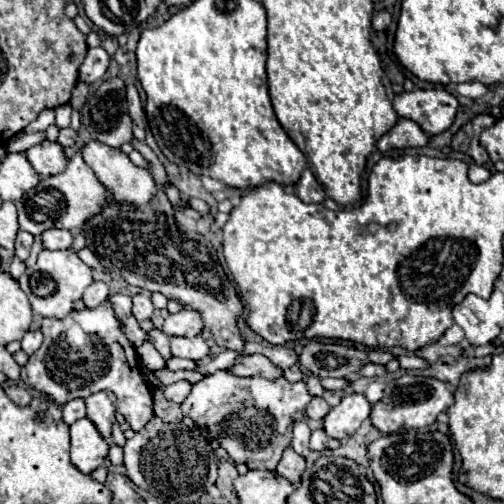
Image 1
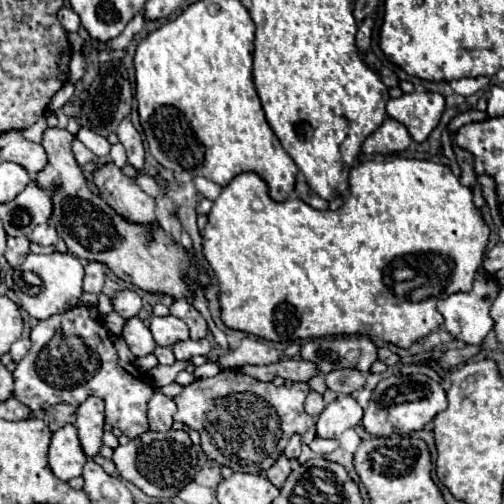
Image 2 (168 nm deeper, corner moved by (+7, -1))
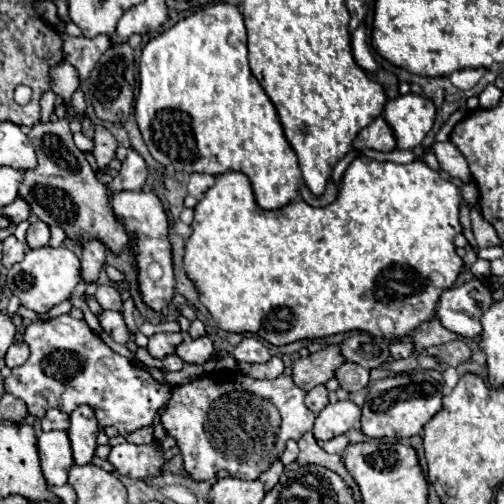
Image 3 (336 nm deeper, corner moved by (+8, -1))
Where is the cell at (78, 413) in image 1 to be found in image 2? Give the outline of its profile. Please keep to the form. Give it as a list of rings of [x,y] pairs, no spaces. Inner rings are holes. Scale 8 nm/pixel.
[[[61,403],[61,405],[49,407],[49,409],[45,411],[45,415],[43,415],[43,421],[45,421],[45,425],[49,427],[49,431],[53,433],[53,431],[65,427],[67,423],[75,423],[75,419],[77,419],[75,413],[77,413],[77,409],[75,409],[73,405]]]

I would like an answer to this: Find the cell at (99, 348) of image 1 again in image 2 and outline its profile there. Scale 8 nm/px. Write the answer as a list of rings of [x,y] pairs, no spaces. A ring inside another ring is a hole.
[[[77,305],[65,313],[39,321],[31,329],[31,343],[33,345],[29,353],[17,363],[17,369],[13,371],[13,397],[31,411],[49,409],[57,403],[79,407],[87,397],[95,395],[105,401],[105,421],[121,429],[123,435],[137,439],[141,433],[149,431],[147,403],[155,393],[149,375],[117,357],[111,335],[103,321],[91,319],[85,305]],[[53,361],[57,361],[55,371],[59,371],[59,377],[55,377],[55,373],[49,369]]]

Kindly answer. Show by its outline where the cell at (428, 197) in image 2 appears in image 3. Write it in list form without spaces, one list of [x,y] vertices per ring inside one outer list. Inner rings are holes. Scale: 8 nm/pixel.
[[[356,157],[344,173],[338,199],[322,209],[294,199],[282,209],[266,211],[258,207],[250,179],[244,173],[228,171],[216,177],[214,187],[204,193],[194,209],[184,269],[196,285],[202,305],[224,331],[258,333],[272,345],[330,337],[350,329],[368,331],[374,337],[388,340],[404,339],[418,329],[420,323],[434,317],[442,289],[452,287],[460,275],[464,263],[454,245],[454,237],[462,233],[460,203],[462,191],[420,161],[398,165],[392,161]],[[382,267],[390,267],[392,271],[384,275]],[[434,275],[442,277],[440,287],[434,285],[440,283],[440,279],[434,281]],[[398,279],[408,281],[404,283],[408,287],[408,297],[416,297],[416,303],[404,305],[404,301],[396,297],[394,287],[400,285]],[[378,283],[382,283],[382,289]]]

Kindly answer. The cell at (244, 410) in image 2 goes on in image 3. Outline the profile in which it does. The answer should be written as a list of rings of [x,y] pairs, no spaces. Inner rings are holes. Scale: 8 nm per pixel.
[[[222,371],[174,387],[168,409],[160,419],[164,429],[178,439],[178,447],[184,455],[184,467],[194,479],[214,479],[220,469],[226,469],[232,477],[258,479],[274,461],[280,459],[288,439],[298,441],[306,431],[312,429],[316,415],[304,405],[304,397],[306,391],[296,387],[286,375],[280,375],[272,381],[260,381],[242,375],[240,371]]]

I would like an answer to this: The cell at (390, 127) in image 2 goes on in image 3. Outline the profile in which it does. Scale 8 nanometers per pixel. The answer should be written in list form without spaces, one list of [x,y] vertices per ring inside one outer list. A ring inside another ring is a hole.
[[[376,117],[366,129],[362,129],[353,142],[356,150],[376,149],[382,153],[390,153],[396,149],[396,137],[392,127],[384,117]]]

